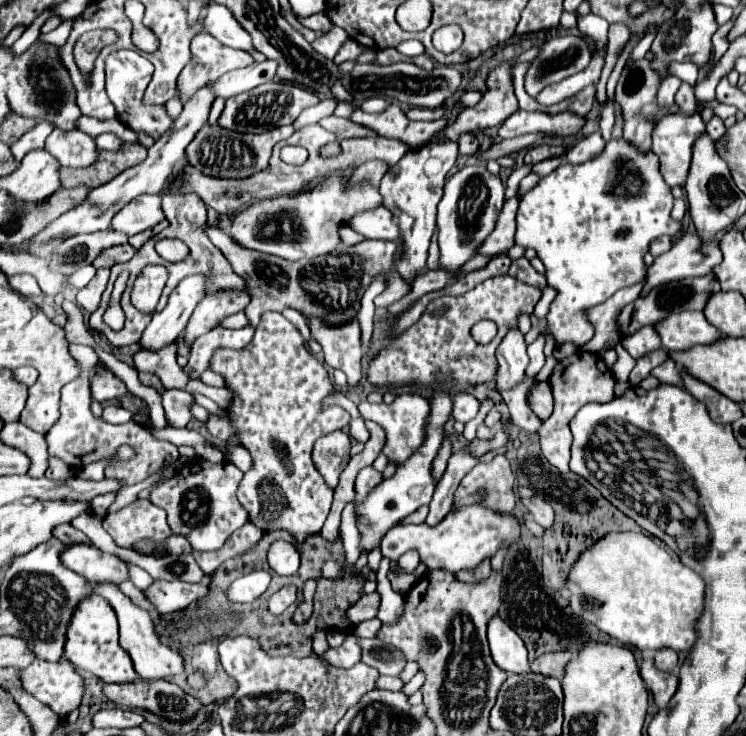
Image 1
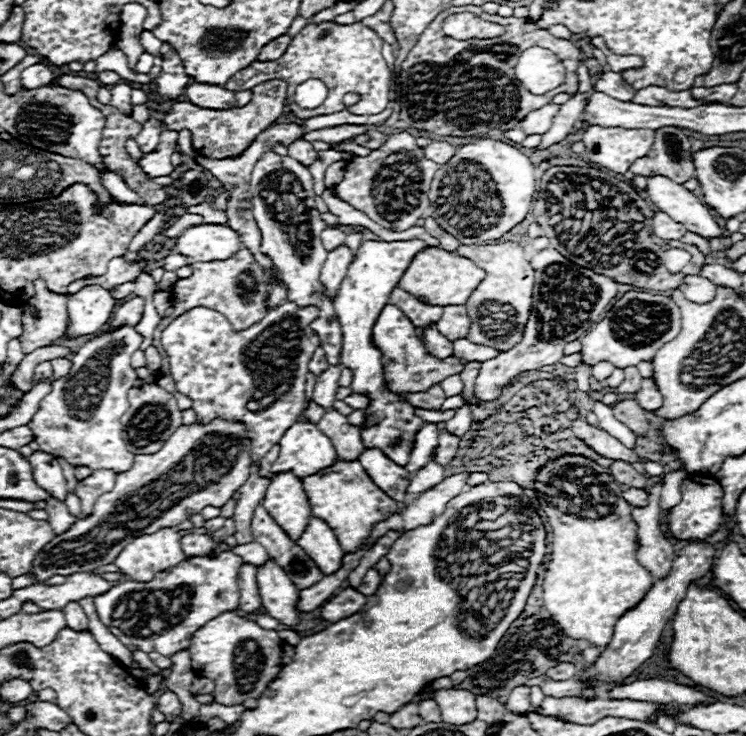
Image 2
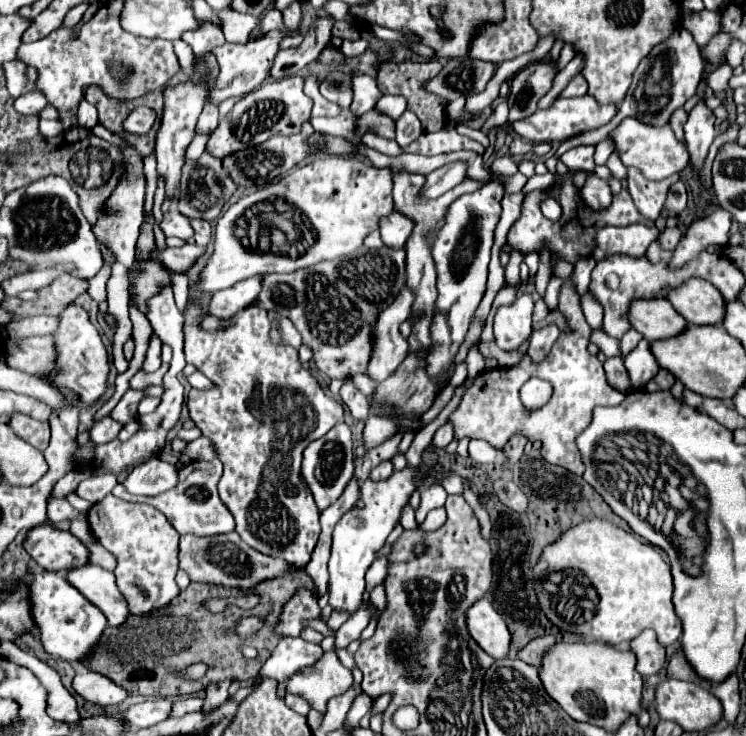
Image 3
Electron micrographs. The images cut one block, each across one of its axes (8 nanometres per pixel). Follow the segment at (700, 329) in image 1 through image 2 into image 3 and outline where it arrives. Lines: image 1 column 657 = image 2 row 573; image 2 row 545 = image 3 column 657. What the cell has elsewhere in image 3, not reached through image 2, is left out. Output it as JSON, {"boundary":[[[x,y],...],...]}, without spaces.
{"boundary":[[[634,298],[628,308],[628,320],[648,342],[678,336],[686,328],[686,320],[660,298]]]}

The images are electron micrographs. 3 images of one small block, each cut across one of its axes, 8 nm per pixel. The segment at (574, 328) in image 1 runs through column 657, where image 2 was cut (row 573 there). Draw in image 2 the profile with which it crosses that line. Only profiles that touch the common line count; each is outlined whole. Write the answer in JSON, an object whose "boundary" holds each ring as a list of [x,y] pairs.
{"boundary":[[[220,552],[212,558],[188,558],[166,572],[158,572],[150,582],[128,580],[96,596],[96,612],[122,644],[138,646],[142,652],[156,650],[162,656],[172,656],[188,650],[190,636],[202,628],[202,624],[238,606],[240,588],[236,576],[242,564],[244,560],[234,552]]]}

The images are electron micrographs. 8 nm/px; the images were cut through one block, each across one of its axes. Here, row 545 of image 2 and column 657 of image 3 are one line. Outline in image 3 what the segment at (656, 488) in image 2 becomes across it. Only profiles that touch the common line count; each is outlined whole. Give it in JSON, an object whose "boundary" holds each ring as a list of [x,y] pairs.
{"boundary":[[[644,630],[630,642],[632,652],[636,654],[636,672],[642,676],[656,674],[666,664],[666,650],[660,646],[656,634],[652,630]]]}

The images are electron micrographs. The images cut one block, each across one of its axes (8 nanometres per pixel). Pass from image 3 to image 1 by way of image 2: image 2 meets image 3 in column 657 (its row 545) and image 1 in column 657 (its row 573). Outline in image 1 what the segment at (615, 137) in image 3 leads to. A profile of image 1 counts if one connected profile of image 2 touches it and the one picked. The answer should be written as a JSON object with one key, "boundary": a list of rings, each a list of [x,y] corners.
{"boundary":[[[666,114],[656,120],[652,132],[652,152],[660,160],[660,172],[668,186],[684,186],[692,144],[704,132],[704,122],[700,114]]]}

